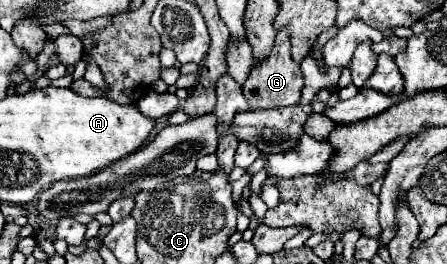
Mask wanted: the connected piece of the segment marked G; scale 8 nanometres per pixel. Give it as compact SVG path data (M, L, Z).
M280 30L276 36L276 42L272 46L272 54L268 56L266 62L262 62L260 66L254 66L250 70L248 80L242 86L242 92L252 110L262 110L262 108L280 108L280 106L298 104L302 86L304 86L304 80L302 80L300 66L296 62L292 62L292 58L290 58L288 30Z

